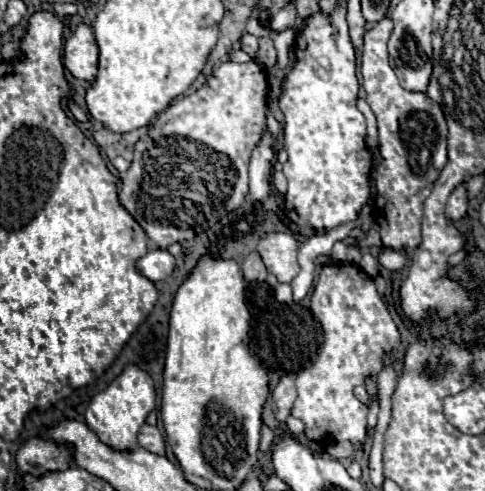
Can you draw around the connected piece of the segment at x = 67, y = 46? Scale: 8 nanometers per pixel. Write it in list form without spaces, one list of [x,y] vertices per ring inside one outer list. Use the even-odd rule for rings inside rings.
[[[84,21],[76,25],[74,33],[64,43],[64,67],[82,81],[92,83],[98,69],[98,45],[92,27]]]

